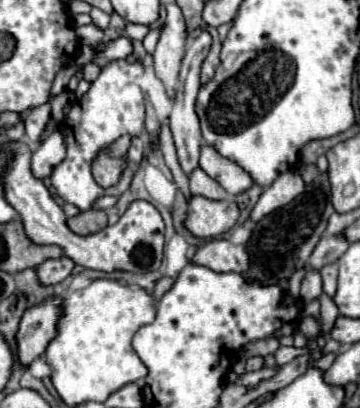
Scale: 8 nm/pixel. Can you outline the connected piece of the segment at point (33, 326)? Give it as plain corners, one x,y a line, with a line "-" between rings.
53,296
39,306
29,308
19,324
17,332
17,356
23,368
43,356
47,344
53,340
57,330
57,320
61,314
61,298

